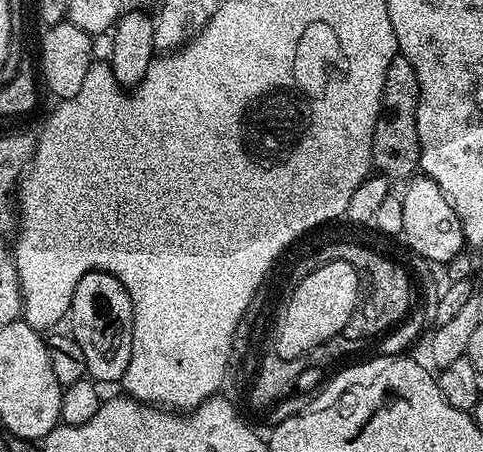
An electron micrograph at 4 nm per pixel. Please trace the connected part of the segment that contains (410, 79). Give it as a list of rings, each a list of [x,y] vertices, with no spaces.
[[[400,52],[387,64],[387,76],[383,76],[383,96],[381,97],[381,114],[375,124],[373,137],[372,169],[378,175],[390,180],[408,180],[418,173],[421,164],[419,148],[419,128],[417,127],[417,109],[419,108],[419,76],[415,76],[415,68],[411,68],[411,60],[404,58]]]

